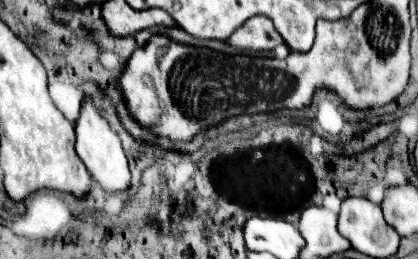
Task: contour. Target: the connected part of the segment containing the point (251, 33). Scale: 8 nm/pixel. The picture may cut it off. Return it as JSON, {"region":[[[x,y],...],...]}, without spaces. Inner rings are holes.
{"region":[[[254,16],[248,18],[228,40],[226,44],[233,48],[236,54],[243,54],[253,50],[254,52],[274,51],[274,57],[286,58],[290,53],[287,44],[274,28],[272,20],[266,16]]]}

